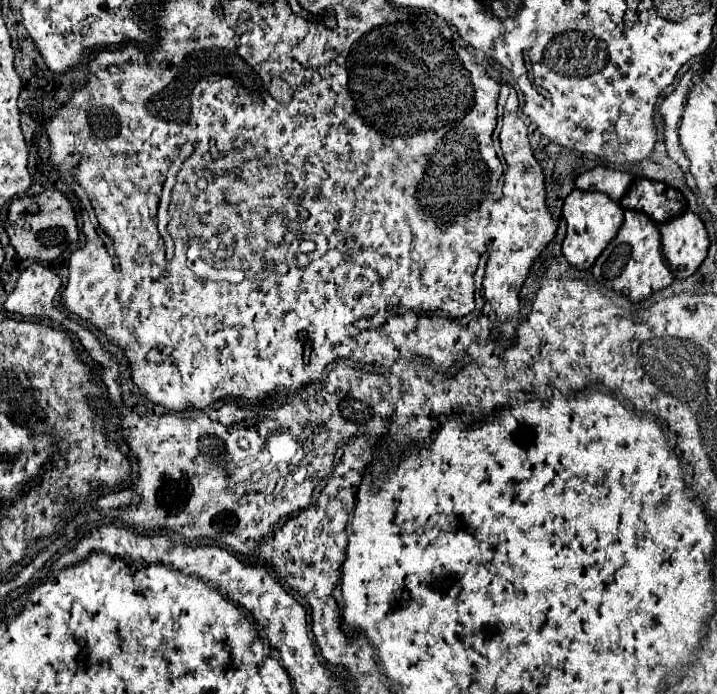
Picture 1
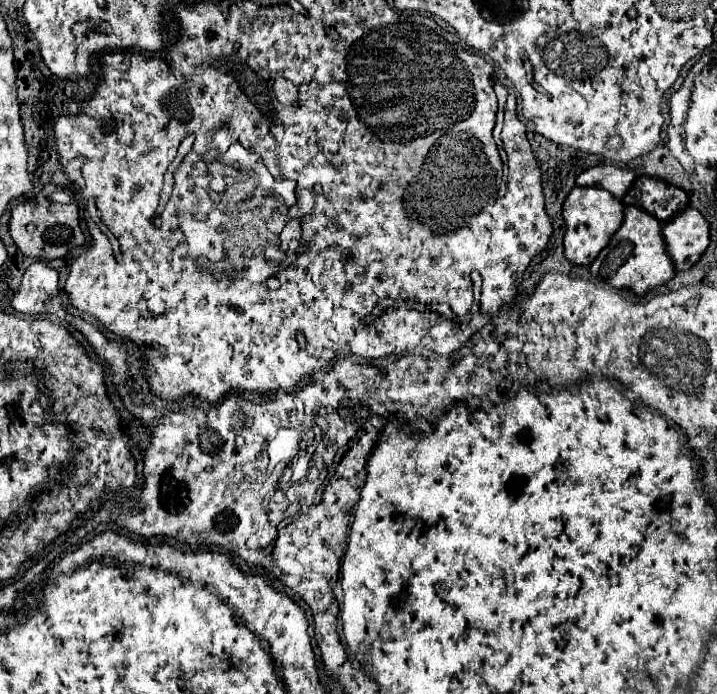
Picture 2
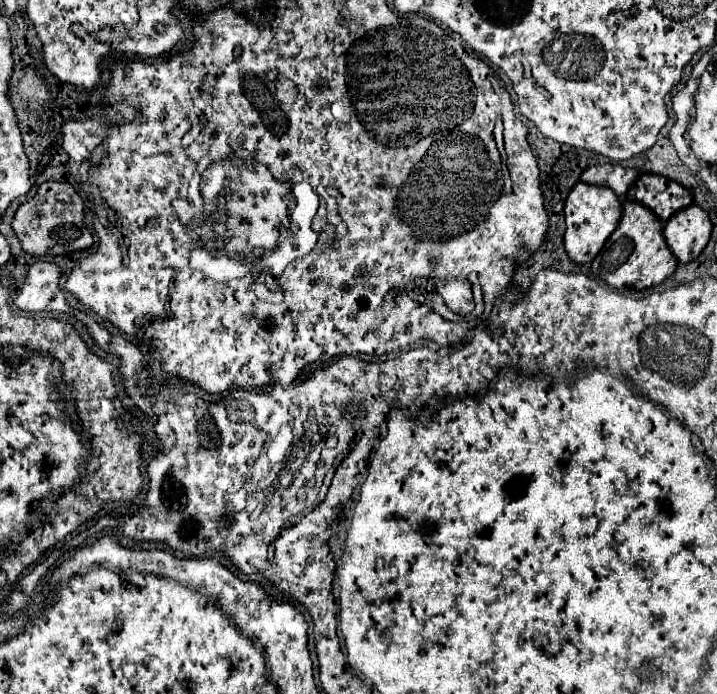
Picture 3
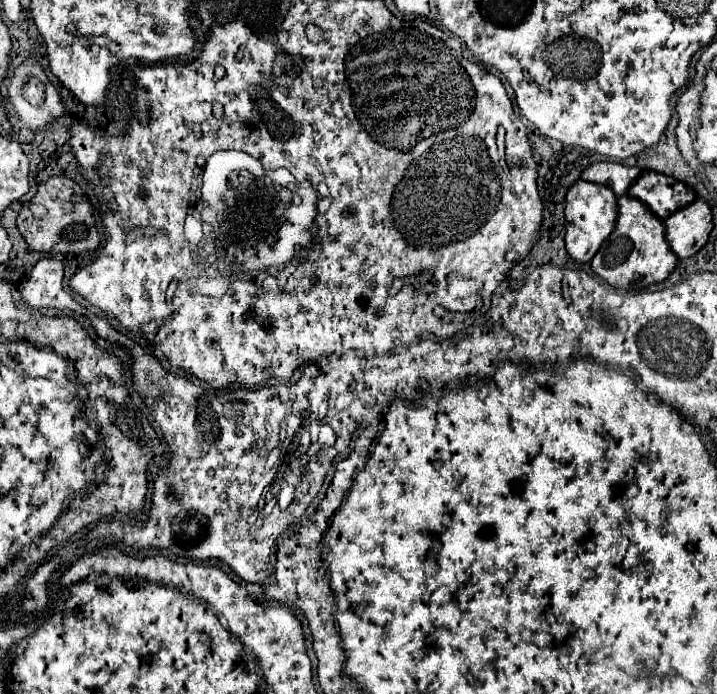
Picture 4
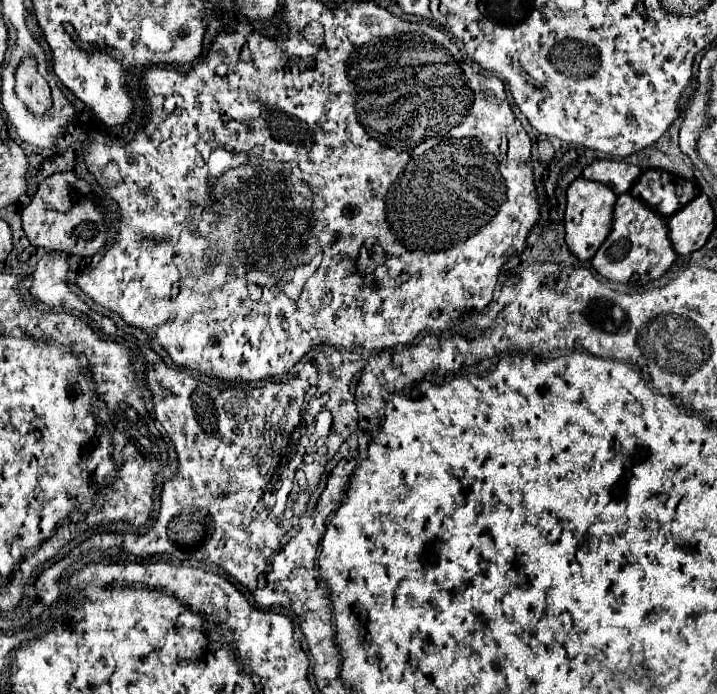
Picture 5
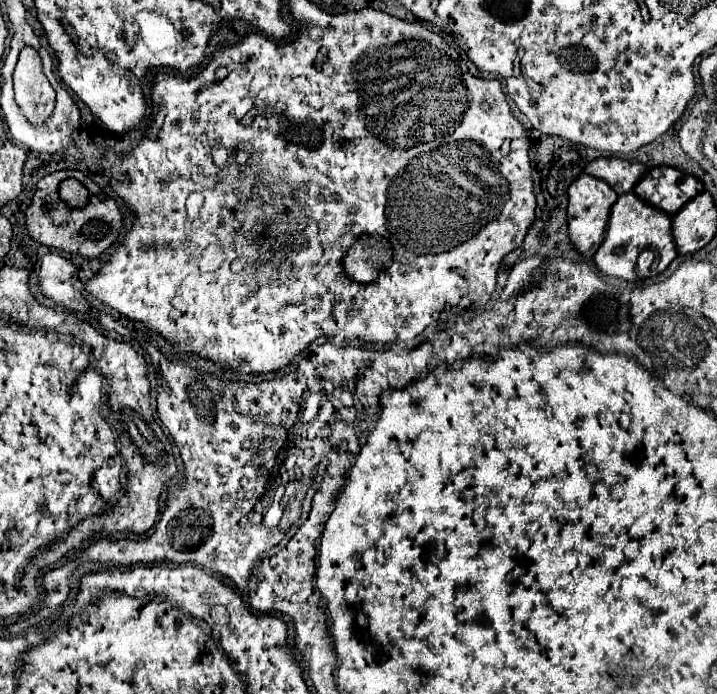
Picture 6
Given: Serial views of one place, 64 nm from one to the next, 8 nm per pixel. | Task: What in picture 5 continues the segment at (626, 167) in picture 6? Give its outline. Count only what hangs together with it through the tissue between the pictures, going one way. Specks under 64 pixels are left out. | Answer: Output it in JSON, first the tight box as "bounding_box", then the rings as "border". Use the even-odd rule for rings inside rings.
{"bounding_box":[582,160,642,194],"border":[[[594,160],[582,172],[584,178],[602,182],[602,184],[610,186],[616,194],[628,192],[640,174],[642,174],[640,166],[626,164],[622,160]]]}

